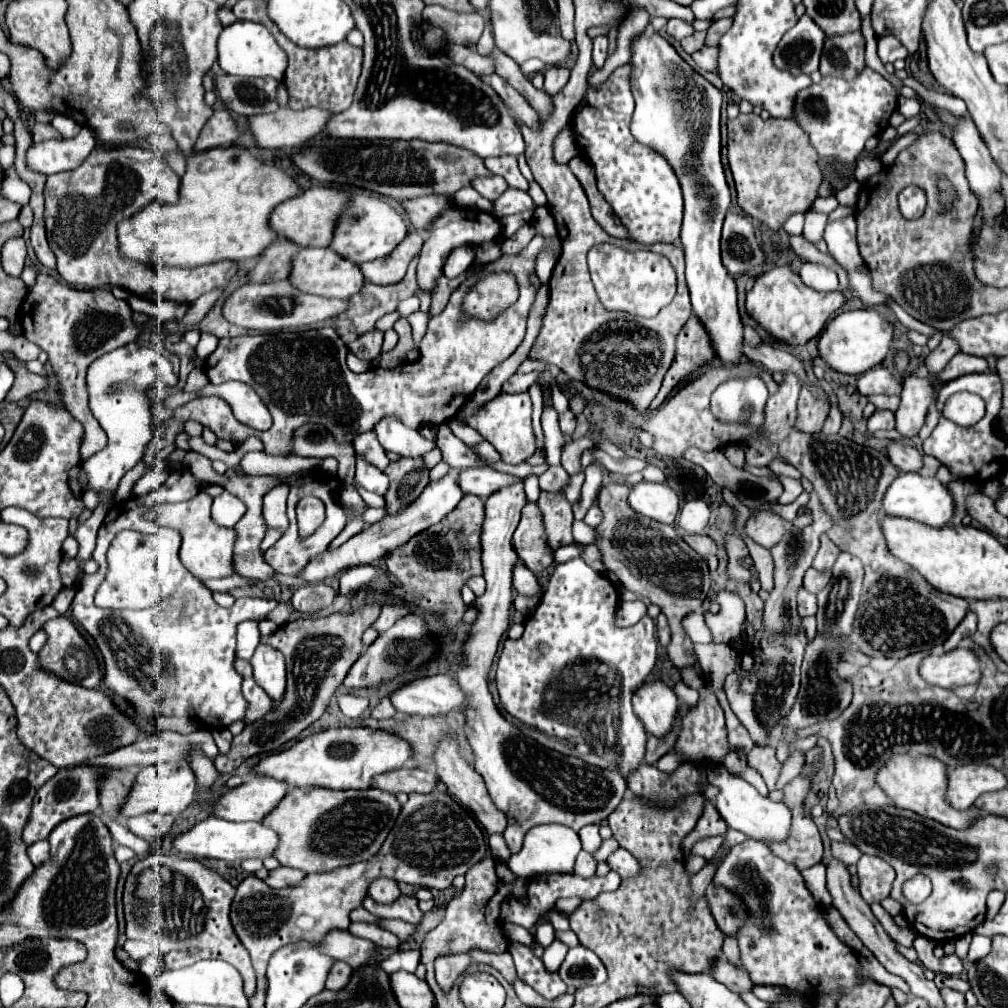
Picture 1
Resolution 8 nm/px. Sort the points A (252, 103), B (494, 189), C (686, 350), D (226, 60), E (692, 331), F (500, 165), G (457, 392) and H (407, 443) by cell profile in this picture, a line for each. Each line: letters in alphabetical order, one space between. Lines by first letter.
A
B
C E
D
F
G
H

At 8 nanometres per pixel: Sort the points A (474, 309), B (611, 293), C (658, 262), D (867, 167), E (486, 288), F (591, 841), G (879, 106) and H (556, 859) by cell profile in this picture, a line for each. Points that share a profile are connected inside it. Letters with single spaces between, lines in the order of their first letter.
A E
B C
D
F
G
H

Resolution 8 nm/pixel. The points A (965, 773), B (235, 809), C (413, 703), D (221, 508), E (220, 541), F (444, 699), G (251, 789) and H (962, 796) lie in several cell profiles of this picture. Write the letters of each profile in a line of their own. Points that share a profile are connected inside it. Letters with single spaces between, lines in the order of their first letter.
A H
B G
C F
D
E

